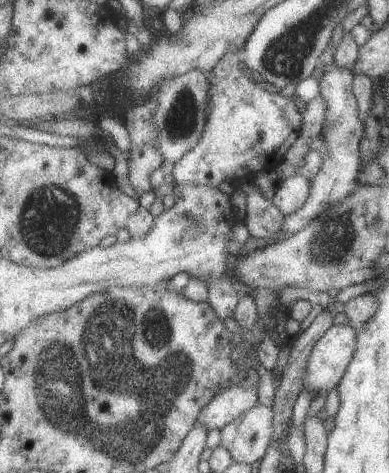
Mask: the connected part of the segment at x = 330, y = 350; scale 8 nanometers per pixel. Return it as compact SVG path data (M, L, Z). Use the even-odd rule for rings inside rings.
M333 327L317 343L310 358L305 387L313 397L330 394L340 386L359 346L358 329Z

